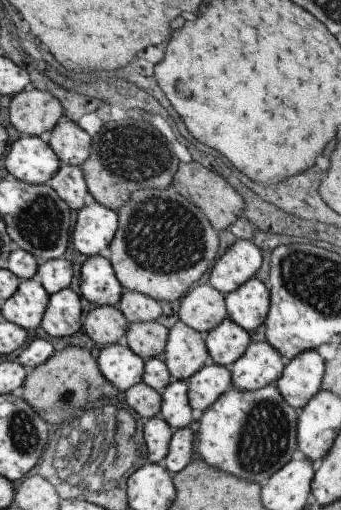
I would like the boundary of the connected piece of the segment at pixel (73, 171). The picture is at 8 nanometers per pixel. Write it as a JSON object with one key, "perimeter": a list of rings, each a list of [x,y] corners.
{"perimeter":[[[61,165],[46,184],[74,211],[84,207],[90,199],[90,193],[88,192],[81,166]]]}

